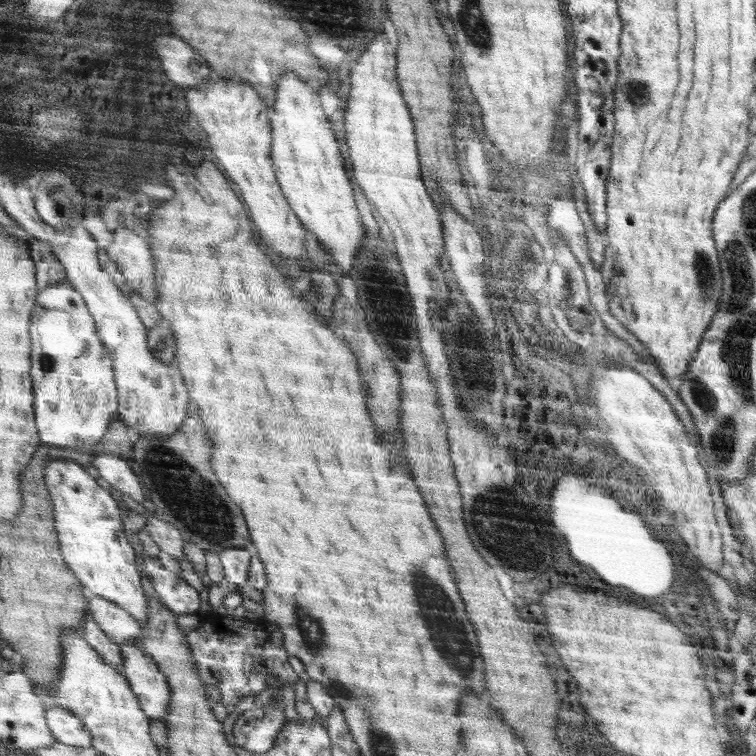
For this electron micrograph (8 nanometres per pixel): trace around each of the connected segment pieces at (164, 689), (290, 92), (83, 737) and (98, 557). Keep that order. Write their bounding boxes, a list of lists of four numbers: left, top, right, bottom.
[[122,639,172,721],[269,74,366,276],[47,704,93,747],[46,457,150,627]]

